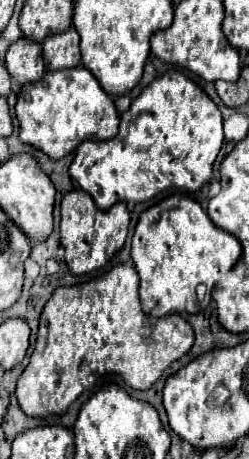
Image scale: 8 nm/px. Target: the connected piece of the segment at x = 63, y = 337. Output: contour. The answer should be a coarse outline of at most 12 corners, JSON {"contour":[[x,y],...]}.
{"contour":[[133,264],[53,292],[17,380],[27,416],[90,377],[147,390],[193,346],[143,314]]}

